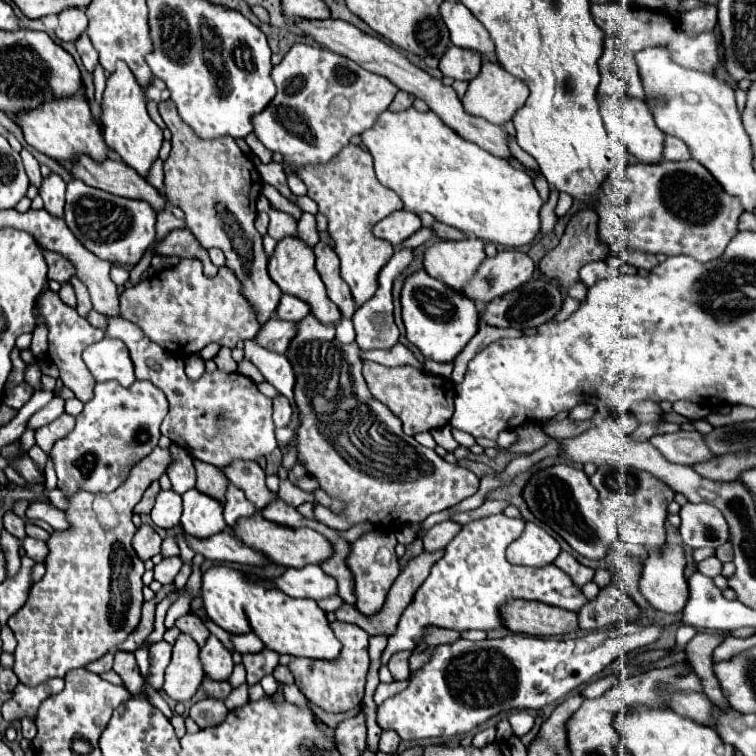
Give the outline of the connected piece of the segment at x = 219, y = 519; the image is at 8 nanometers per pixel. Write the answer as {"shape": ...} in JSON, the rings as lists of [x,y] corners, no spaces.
{"shape":[[[191,488],[183,494],[183,516],[181,516],[183,530],[197,538],[207,538],[221,530],[227,530],[223,520],[221,502],[213,500],[211,496]]]}

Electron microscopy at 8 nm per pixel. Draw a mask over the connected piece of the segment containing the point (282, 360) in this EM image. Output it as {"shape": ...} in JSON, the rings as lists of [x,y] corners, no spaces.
{"shape":[[[247,340],[245,342],[245,358],[257,366],[257,370],[263,374],[263,378],[269,384],[273,384],[277,392],[281,392],[283,396],[287,396],[291,400],[295,376],[293,376],[293,368],[285,355],[273,354],[273,352],[253,344],[251,340]]]}

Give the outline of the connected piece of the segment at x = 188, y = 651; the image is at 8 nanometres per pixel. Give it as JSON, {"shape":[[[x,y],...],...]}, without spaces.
{"shape":[[[179,634],[177,642],[173,644],[173,658],[165,672],[163,690],[177,702],[189,700],[203,680],[205,672],[199,650],[201,648],[187,634]]]}

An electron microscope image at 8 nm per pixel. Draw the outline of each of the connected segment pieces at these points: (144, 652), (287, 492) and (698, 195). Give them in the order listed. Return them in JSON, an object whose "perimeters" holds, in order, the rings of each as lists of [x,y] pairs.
{"perimeters":[[[[149,644],[149,646],[143,646],[143,648],[137,648],[137,650],[135,650],[135,658],[137,658],[137,664],[139,664],[139,668],[141,668],[141,674],[143,674],[143,678],[147,676],[147,670],[149,670],[149,662],[147,662],[149,648],[151,648],[151,644]]],[[[288,479],[280,480],[278,496],[287,504],[295,508],[305,502],[314,501],[314,496],[311,492],[301,490],[291,484]]],[[[663,160],[659,164],[629,164],[621,178],[607,182],[603,186],[603,194],[599,196],[597,214],[599,240],[603,240],[609,248],[633,248],[649,254],[661,252],[665,256],[695,256],[695,260],[705,262],[721,256],[731,238],[739,232],[737,220],[743,214],[743,206],[741,200],[737,200],[737,196],[727,194],[721,184],[711,176],[711,172],[703,168],[697,160]]]]}

